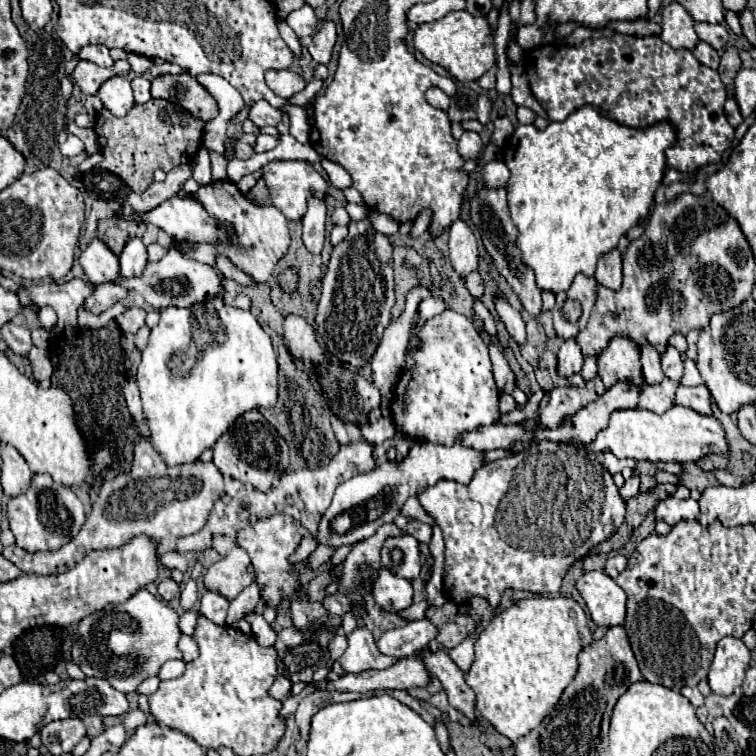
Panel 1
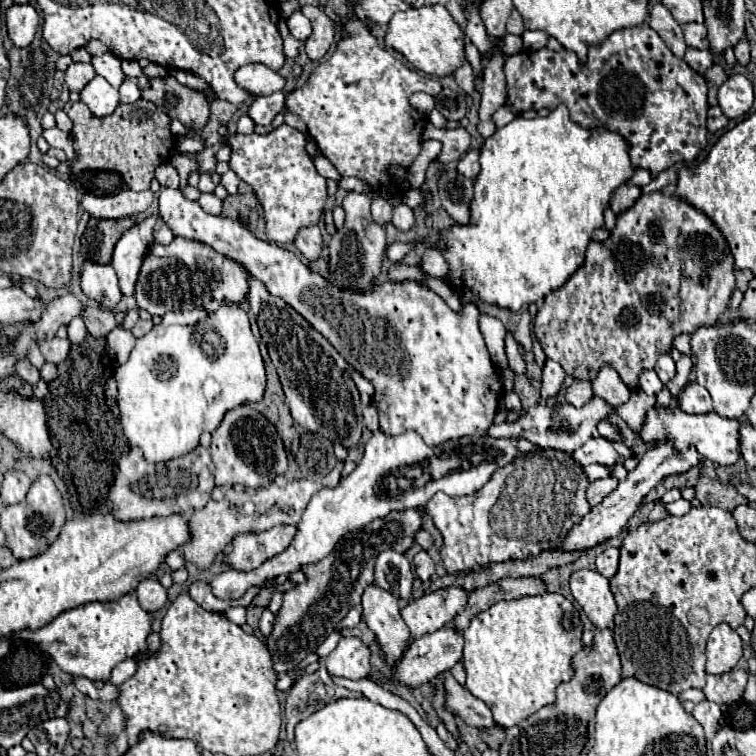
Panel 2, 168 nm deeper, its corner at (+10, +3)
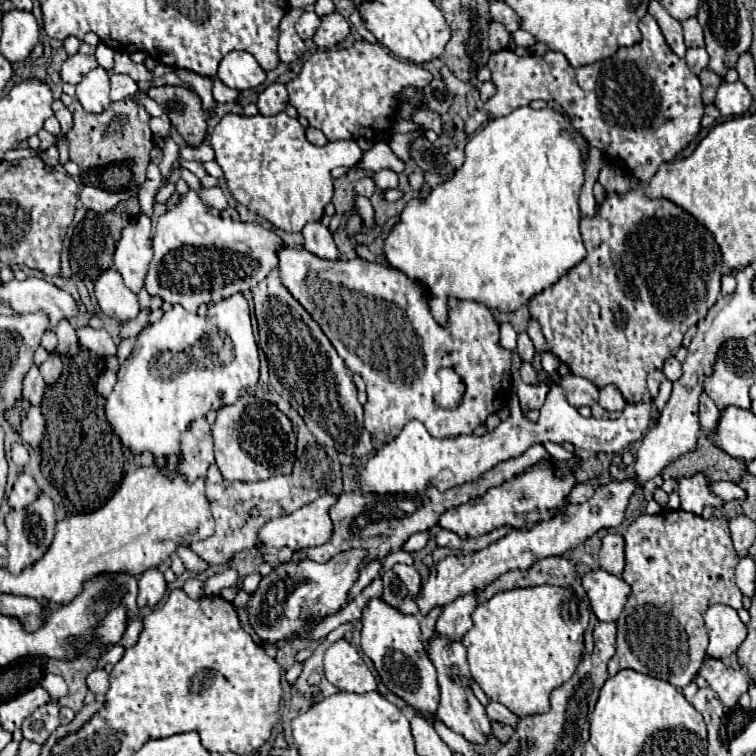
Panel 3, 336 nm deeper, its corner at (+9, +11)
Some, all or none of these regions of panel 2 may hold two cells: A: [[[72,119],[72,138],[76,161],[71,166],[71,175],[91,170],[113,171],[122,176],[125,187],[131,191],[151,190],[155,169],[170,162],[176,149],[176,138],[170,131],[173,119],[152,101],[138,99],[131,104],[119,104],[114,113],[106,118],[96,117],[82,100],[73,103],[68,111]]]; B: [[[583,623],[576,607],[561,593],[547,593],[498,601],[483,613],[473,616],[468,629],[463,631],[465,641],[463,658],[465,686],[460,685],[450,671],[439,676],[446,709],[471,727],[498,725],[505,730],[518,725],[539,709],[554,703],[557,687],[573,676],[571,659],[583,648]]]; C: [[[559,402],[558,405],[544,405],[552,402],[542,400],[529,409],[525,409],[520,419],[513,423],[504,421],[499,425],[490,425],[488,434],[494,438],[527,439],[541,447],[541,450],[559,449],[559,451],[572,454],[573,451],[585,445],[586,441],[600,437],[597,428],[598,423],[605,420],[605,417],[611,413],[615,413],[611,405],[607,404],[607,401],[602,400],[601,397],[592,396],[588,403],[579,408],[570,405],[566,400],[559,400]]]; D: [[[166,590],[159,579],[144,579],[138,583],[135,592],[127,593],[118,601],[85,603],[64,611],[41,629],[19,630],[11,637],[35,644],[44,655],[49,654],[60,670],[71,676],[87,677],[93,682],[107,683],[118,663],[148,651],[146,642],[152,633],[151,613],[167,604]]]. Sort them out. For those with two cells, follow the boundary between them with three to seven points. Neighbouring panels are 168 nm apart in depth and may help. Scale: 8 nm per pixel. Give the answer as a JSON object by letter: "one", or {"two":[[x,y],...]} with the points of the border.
{"A":"one","B":{"two":[[464,687],[487,706],[495,724]]},"C":"one","D":{"two":[[135,591],[138,603],[150,613]]}}

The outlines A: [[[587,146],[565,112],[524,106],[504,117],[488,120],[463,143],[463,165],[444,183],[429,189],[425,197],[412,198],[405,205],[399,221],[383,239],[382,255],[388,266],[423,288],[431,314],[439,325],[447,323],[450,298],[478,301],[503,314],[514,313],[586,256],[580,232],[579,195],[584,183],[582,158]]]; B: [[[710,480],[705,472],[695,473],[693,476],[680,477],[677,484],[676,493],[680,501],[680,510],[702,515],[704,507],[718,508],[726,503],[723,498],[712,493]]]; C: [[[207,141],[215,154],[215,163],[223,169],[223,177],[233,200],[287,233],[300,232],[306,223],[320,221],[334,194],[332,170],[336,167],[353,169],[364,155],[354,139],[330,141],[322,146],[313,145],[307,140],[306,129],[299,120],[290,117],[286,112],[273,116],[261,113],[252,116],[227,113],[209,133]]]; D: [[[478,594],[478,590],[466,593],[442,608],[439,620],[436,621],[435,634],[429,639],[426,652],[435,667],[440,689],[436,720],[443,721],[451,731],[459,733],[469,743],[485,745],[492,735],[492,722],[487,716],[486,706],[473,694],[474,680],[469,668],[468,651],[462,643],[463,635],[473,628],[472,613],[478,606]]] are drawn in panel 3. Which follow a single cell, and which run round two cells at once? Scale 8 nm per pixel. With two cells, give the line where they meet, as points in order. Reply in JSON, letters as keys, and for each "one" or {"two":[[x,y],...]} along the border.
{"A":"one","B":"one","C":"one","D":{"two":[[435,632],[443,633],[451,639],[461,638]]}}

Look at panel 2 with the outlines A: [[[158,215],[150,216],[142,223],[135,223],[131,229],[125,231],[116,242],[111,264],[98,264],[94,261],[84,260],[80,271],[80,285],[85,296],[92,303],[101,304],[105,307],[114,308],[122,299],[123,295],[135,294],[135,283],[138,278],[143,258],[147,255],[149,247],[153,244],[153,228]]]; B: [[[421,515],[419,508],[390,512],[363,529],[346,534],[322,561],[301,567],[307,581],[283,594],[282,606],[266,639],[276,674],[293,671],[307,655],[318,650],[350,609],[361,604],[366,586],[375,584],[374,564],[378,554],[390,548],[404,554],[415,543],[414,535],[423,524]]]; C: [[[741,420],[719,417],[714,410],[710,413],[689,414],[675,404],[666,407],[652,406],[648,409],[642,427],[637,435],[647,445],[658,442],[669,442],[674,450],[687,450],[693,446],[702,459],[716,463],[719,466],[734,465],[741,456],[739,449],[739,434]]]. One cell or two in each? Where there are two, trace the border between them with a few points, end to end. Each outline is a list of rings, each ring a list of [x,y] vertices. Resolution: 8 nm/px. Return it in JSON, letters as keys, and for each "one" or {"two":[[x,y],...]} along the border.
{"A":{"two":[[111,264],[117,279],[123,294]]},"B":"one","C":"one"}

